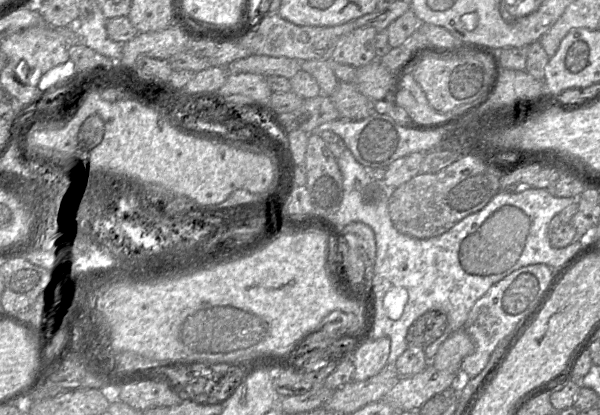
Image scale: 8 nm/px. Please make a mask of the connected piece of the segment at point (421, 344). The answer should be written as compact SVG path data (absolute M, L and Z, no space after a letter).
M433 310L423 314L408 329L408 347L425 349L444 334L447 324L448 317L442 311Z

